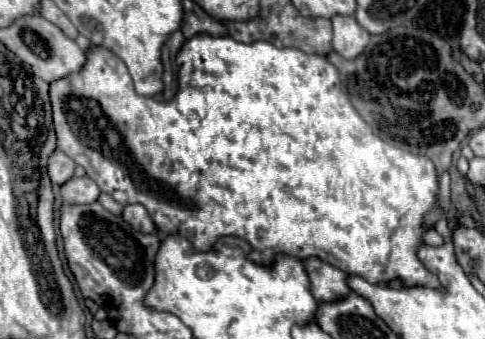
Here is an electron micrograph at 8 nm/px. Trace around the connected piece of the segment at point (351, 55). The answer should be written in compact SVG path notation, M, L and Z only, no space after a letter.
M335 16L331 22L333 22L333 50L345 60L355 60L369 44L371 34L363 30L353 16Z

